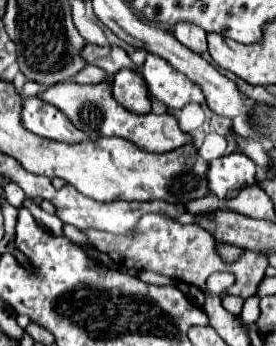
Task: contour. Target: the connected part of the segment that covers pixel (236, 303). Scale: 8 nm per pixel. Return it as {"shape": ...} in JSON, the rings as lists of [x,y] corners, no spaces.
{"shape":[[[226,295],[222,299],[222,306],[231,314],[239,315],[243,308],[244,300],[234,295]]]}

